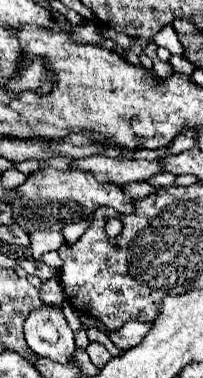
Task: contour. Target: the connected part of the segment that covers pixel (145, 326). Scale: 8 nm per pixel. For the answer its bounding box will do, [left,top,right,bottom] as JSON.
[110,321,152,351]

